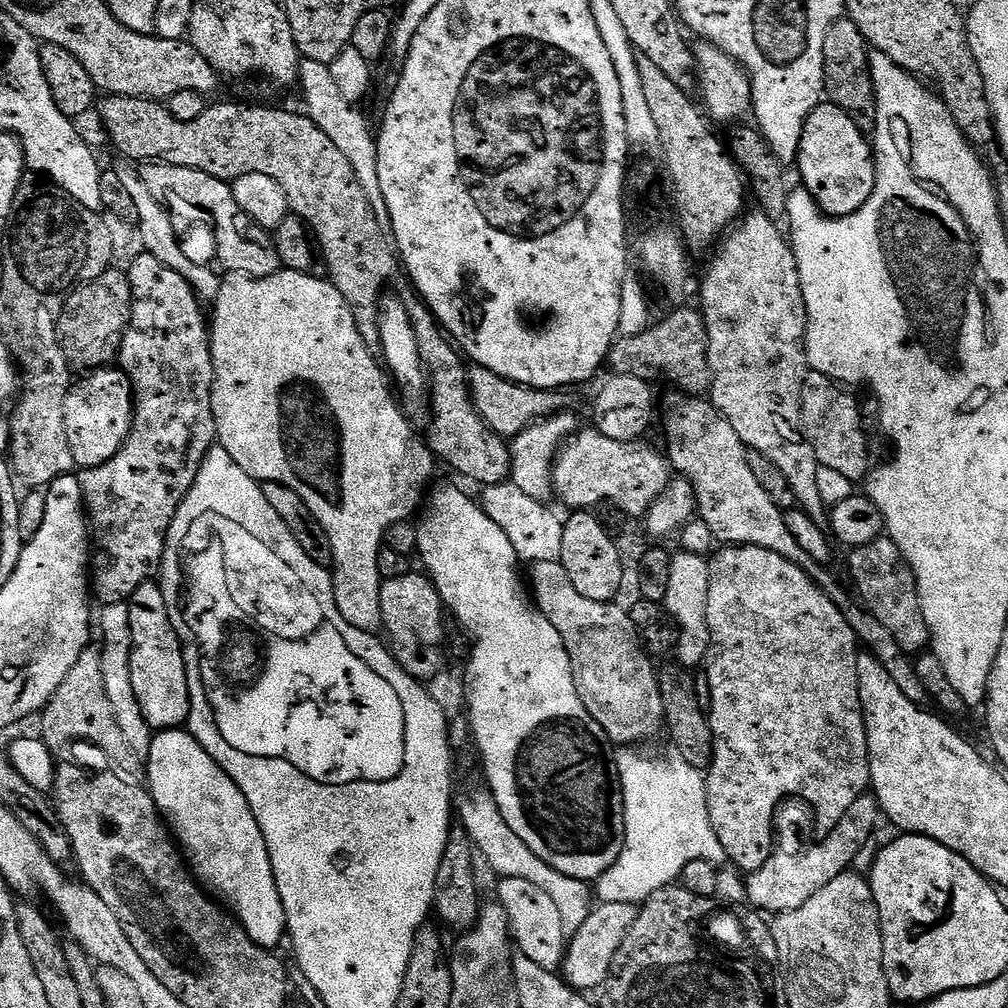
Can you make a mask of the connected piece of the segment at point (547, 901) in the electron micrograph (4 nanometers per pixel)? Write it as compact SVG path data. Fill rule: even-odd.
M503 878L499 883L498 903L506 910L510 936L519 955L530 958L530 962L538 962L542 970L556 972L564 963L566 951L566 933L558 906L554 906L554 902L542 890L538 890L538 886L526 882L524 878Z

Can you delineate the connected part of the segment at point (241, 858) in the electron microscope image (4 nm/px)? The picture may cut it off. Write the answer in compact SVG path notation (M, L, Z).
M187 730L157 731L146 757L146 768L147 764L146 787L152 793L161 817L178 841L193 877L239 920L258 947L279 949L280 939L283 941L286 936L282 898L278 894L270 854L266 850L266 838L262 838L262 830L242 790L238 790L235 782L217 766L213 756Z

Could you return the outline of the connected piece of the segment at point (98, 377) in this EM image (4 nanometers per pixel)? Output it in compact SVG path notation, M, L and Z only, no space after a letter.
M112 366L91 371L81 380L84 380L81 384L73 383L64 403L64 413L70 454L74 454L76 468L83 470L97 468L118 454L132 429L134 397L128 377Z

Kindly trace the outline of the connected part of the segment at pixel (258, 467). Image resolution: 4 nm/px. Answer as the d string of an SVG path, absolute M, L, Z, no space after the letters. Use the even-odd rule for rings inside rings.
M239 270L229 272L220 281L220 289L214 301L216 309L210 312L210 343L212 345L212 365L214 366L214 382L212 383L212 409L216 423L216 438L219 447L224 448L234 458L246 474L250 474L257 482L281 484L298 494L306 506L310 506L310 514L326 530L332 547L332 582L334 596L340 596L340 609L344 616L352 620L352 624L360 629L384 627L382 618L382 602L380 601L380 548L385 543L385 532L395 523L407 521L416 507L421 507L430 485L433 483L432 471L437 461L431 447L423 439L416 437L410 421L404 417L402 409L396 405L397 397L390 387L389 377L382 367L381 361L372 357L373 349L362 338L358 326L354 322L354 314L342 298L342 294L332 285L331 279L319 276L307 276L301 272L281 270L273 276L250 276Z

